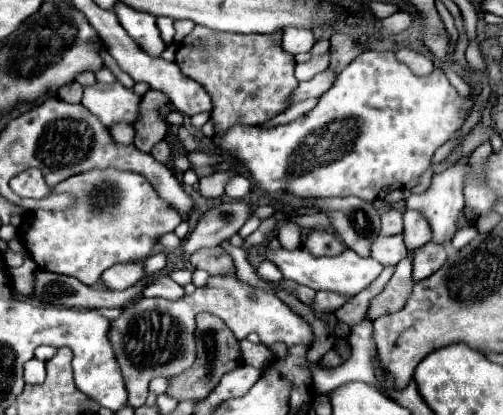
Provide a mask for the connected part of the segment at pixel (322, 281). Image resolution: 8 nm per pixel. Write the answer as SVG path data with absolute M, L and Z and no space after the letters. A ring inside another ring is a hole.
M296 248L296 250L274 250L274 252L266 252L264 256L268 260L272 260L284 274L284 278L294 280L298 284L306 284L314 290L326 290L326 292L336 292L342 294L346 298L356 296L360 290L368 288L378 274L382 272L382 264L378 264L374 258L362 258L352 250L344 250L340 256L334 258L314 258L306 248Z

